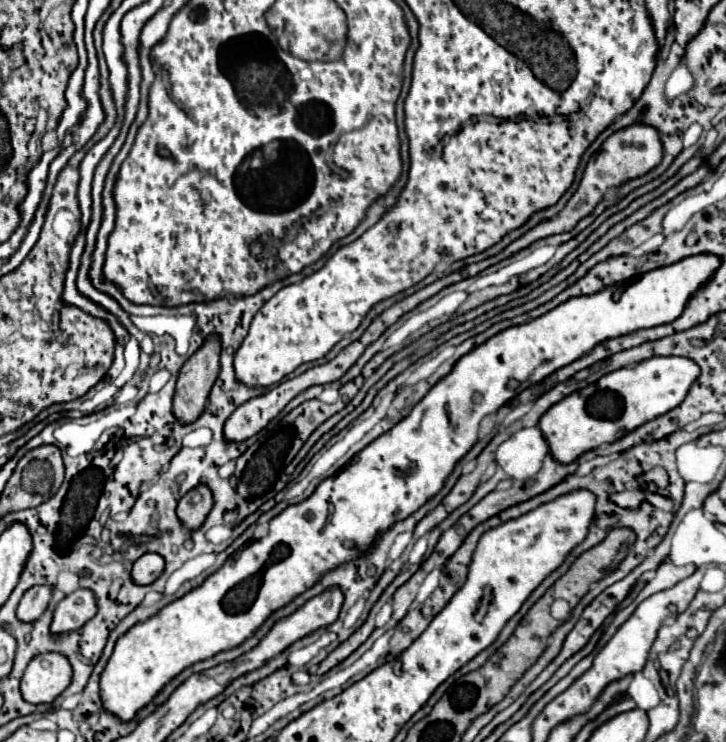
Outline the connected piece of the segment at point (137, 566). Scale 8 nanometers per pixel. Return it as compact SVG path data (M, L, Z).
M145 553L143 557L139 557L133 563L131 579L137 585L151 585L163 573L163 567L165 567L165 561L163 561L161 555L157 555L157 553Z

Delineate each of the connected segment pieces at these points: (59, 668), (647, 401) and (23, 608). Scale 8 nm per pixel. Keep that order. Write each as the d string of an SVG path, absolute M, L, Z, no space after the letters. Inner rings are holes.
M59 653L37 655L21 679L21 695L29 703L53 703L71 683L71 665Z
M651 357L635 367L607 373L597 383L567 395L541 417L539 429L543 431L555 461L571 463L579 455L597 449L603 443L613 443L639 425L677 407L697 377L699 367L687 357Z
M43 585L41 587L31 587L23 595L23 599L17 607L17 619L23 621L23 623L37 621L45 613L45 609L49 605L49 599L51 599L49 587L43 587Z

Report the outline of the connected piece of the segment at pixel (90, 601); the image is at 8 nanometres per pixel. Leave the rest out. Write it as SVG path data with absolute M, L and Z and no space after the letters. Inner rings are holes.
M77 589L69 593L55 609L51 635L63 635L73 629L81 629L97 613L95 597L89 589Z

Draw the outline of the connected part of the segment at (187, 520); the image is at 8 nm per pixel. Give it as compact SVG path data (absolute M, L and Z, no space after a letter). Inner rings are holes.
M199 485L199 487L191 489L179 501L179 505L177 505L177 517L179 517L179 521L181 521L181 525L185 529L195 531L195 529L199 529L205 523L211 507L213 507L213 497L211 497L209 487Z

